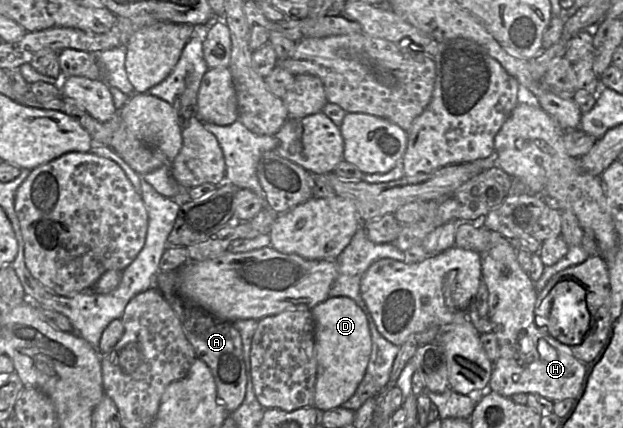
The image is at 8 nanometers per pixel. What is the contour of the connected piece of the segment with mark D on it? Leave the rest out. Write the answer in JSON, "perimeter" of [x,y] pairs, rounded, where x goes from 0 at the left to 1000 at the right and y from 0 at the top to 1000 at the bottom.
{"perimeter":[[[557,692],[526,694],[501,722],[506,757],[507,890],[502,949],[514,963],[546,951],[571,914],[596,829],[589,741]]]}

